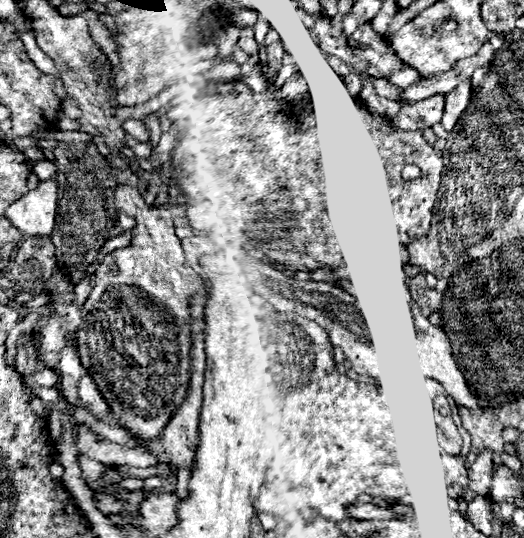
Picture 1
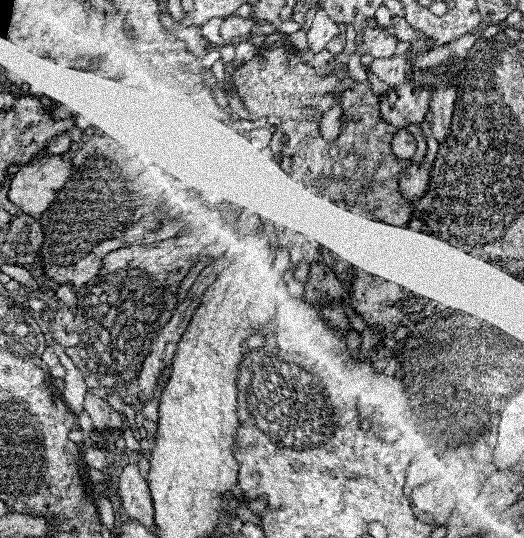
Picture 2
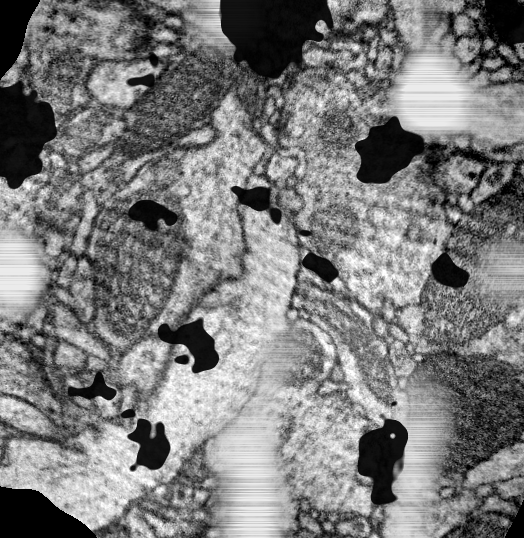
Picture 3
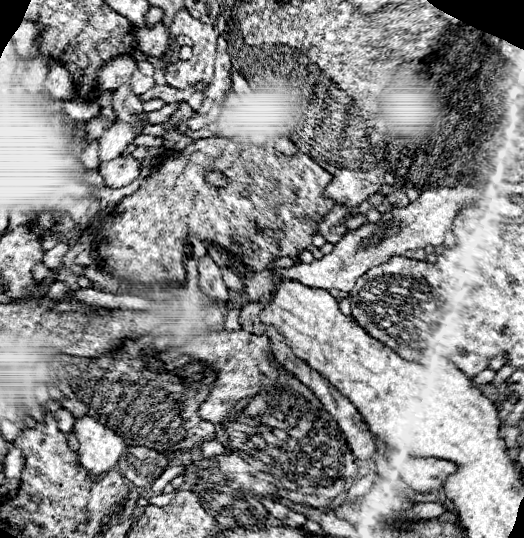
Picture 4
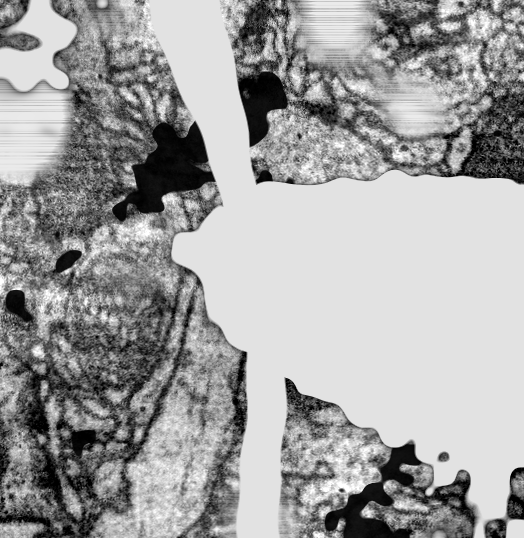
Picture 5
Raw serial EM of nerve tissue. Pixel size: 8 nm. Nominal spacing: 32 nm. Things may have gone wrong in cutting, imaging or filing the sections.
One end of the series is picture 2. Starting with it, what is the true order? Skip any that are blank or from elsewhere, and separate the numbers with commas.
2, 4, 5, 1, 3

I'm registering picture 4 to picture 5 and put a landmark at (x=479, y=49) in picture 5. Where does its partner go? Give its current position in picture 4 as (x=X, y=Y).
(x=183, y=12)

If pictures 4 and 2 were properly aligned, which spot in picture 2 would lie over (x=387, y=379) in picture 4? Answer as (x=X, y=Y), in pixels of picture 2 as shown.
(x=209, y=391)

